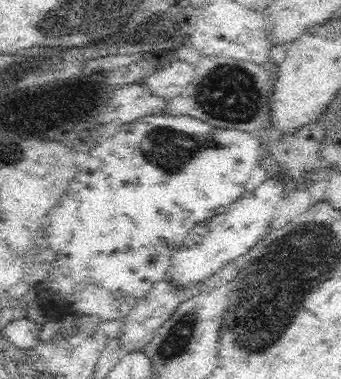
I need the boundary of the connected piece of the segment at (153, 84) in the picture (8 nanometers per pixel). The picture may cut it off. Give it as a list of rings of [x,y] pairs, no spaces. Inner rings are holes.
[[[172,58],[168,65],[162,65],[158,71],[149,75],[144,86],[154,97],[164,99],[174,97],[188,85],[192,68],[189,63]]]

